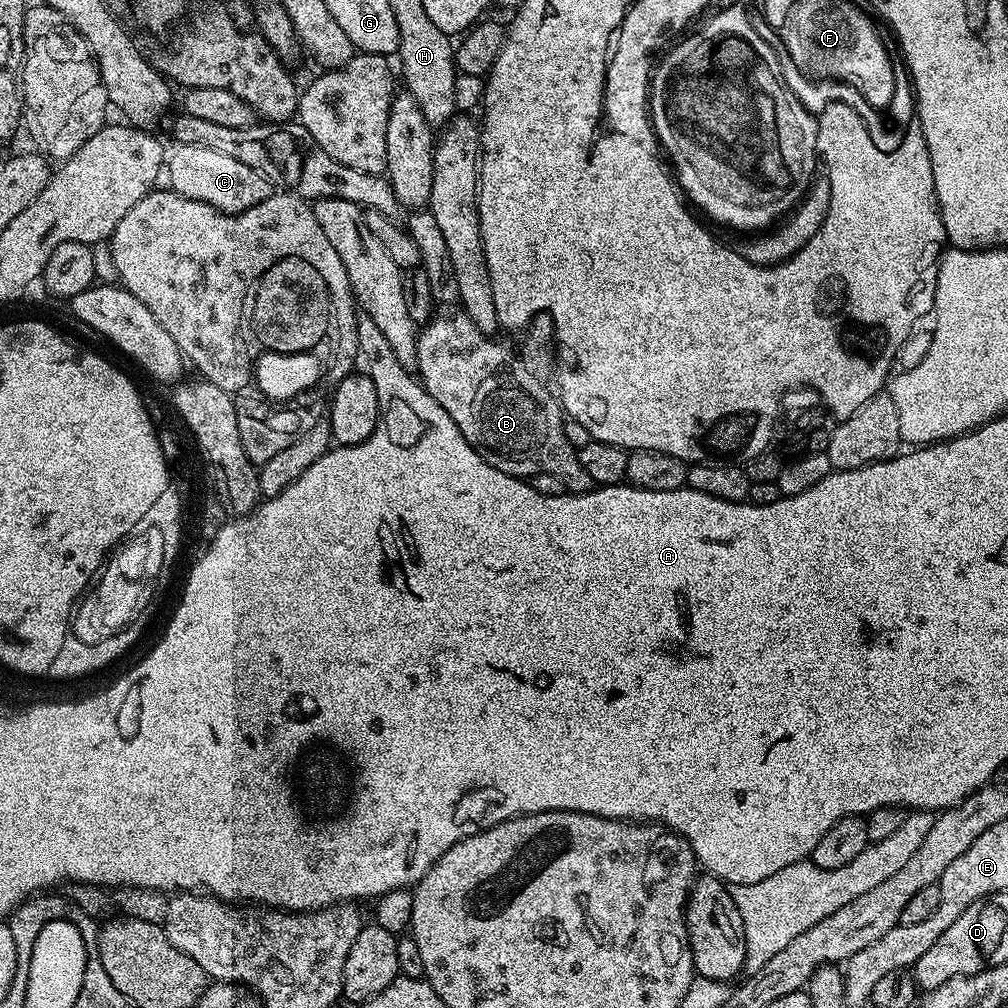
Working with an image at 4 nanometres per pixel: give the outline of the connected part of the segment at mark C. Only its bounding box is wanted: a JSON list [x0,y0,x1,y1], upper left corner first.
[166,144,274,212]

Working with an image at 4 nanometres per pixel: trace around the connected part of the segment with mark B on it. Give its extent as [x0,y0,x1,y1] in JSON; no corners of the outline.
[416,314,594,492]

